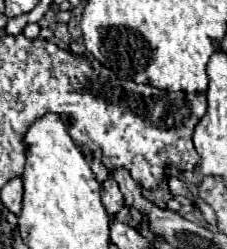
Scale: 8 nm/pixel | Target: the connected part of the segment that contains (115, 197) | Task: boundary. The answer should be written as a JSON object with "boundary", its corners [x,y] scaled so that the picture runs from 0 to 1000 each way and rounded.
{"boundary":[[[489,707],[445,739],[445,803],[480,859],[515,859],[542,835],[542,779]]]}

